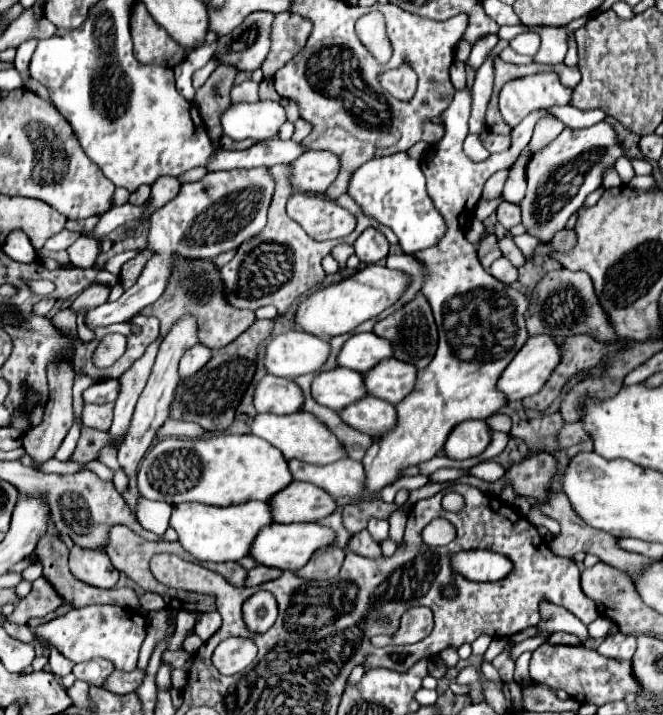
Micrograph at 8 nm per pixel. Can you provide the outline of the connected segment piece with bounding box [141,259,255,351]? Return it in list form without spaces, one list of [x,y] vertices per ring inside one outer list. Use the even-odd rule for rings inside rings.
[[[181,259],[173,269],[171,277],[167,281],[167,289],[163,295],[147,305],[141,315],[153,315],[161,323],[161,337],[165,337],[171,327],[183,317],[191,315],[197,319],[197,333],[199,333],[199,343],[209,347],[211,351],[225,347],[233,339],[237,339],[251,323],[255,321],[255,313],[247,309],[235,309],[227,303],[225,293],[223,293],[223,279],[219,269],[215,267],[213,261],[199,261],[199,259]]]

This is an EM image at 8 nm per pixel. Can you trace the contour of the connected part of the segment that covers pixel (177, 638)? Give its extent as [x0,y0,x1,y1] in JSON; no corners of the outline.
[167,611,195,651]

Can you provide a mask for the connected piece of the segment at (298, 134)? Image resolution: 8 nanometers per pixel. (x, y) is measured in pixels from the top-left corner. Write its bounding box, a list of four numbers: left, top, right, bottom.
[291,119,311,143]

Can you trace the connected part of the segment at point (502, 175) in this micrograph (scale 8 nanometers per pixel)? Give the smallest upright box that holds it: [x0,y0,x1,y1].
[483,171,509,201]

